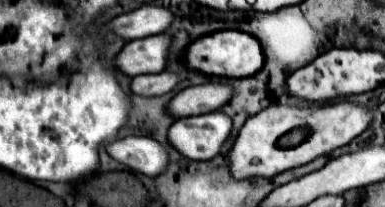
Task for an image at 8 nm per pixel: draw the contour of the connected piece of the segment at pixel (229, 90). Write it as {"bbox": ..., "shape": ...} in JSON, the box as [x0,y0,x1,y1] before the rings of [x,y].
{"bbox":[169,83,235,117],"shape":[[[205,83],[197,87],[187,87],[175,95],[169,103],[169,113],[175,117],[191,117],[203,115],[211,111],[219,111],[227,105],[235,95],[235,89],[227,83]]]}

